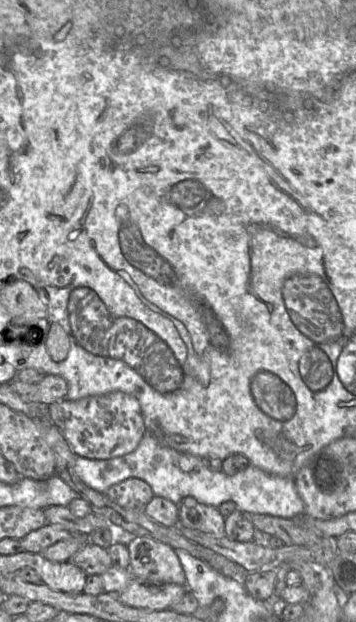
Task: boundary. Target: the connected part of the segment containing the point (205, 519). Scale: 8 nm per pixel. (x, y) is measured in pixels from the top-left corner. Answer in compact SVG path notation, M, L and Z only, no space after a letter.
M187 496L179 503L179 524L216 537L225 536L225 517L213 506Z

